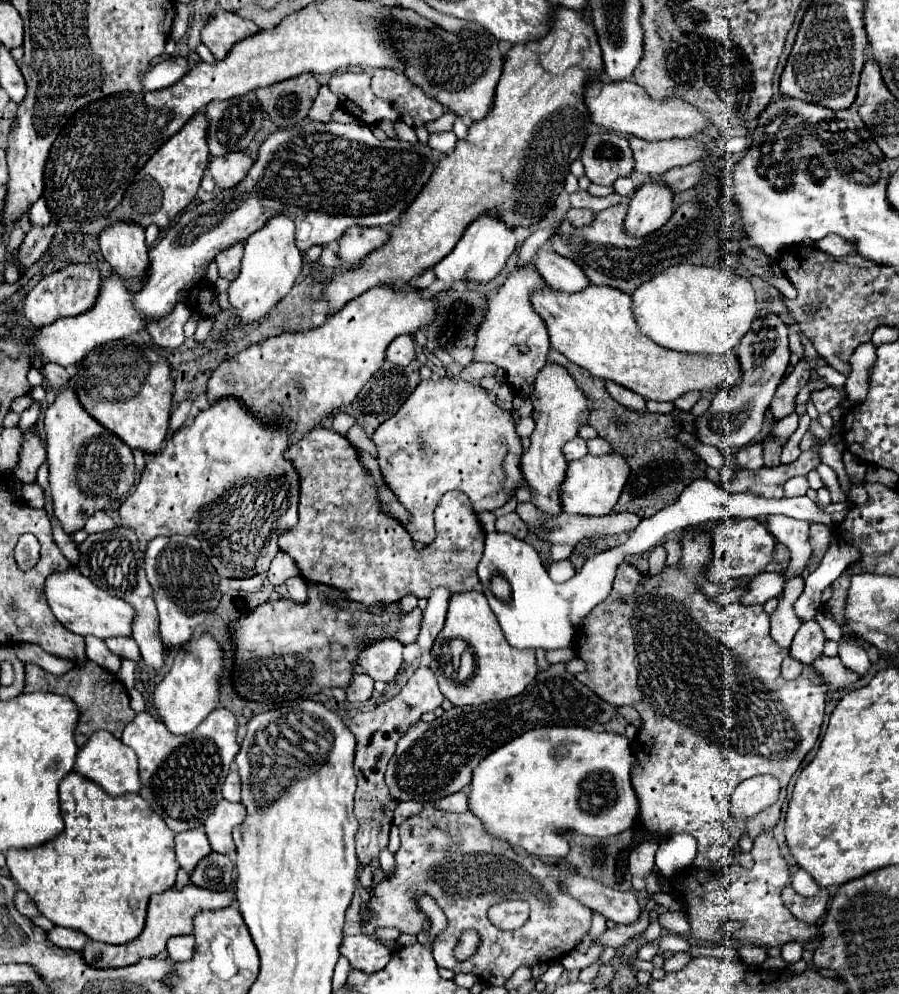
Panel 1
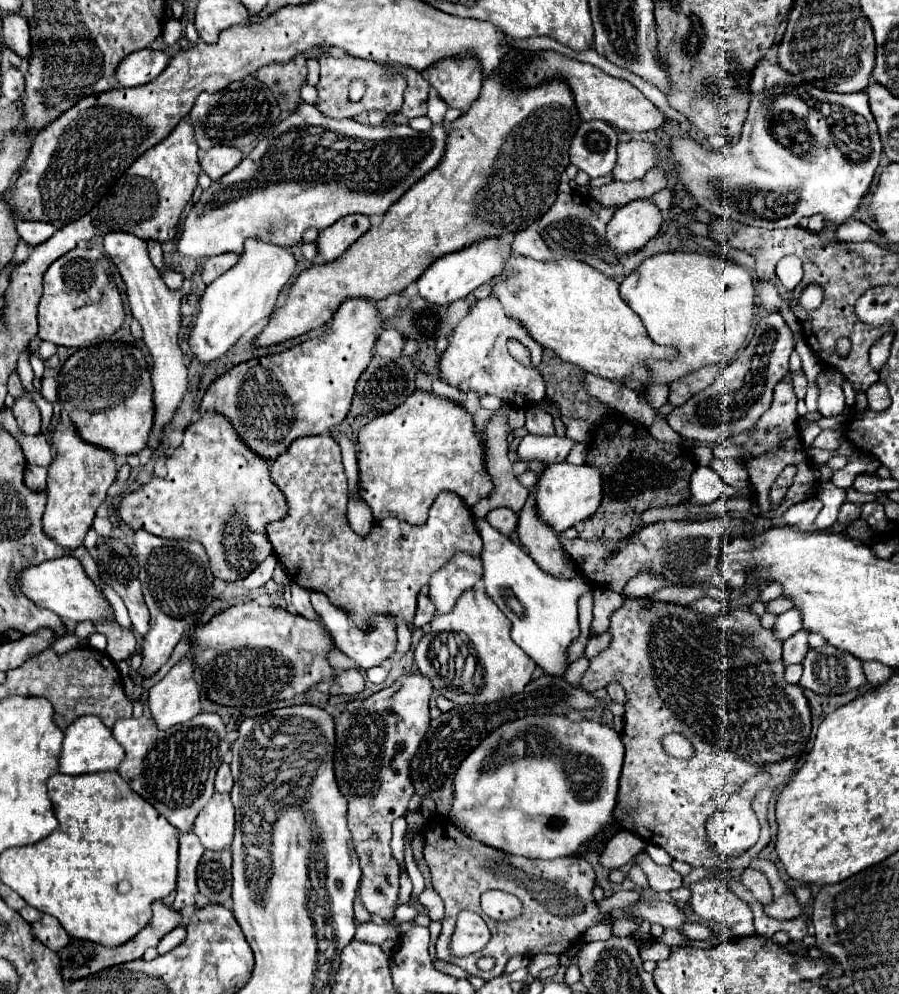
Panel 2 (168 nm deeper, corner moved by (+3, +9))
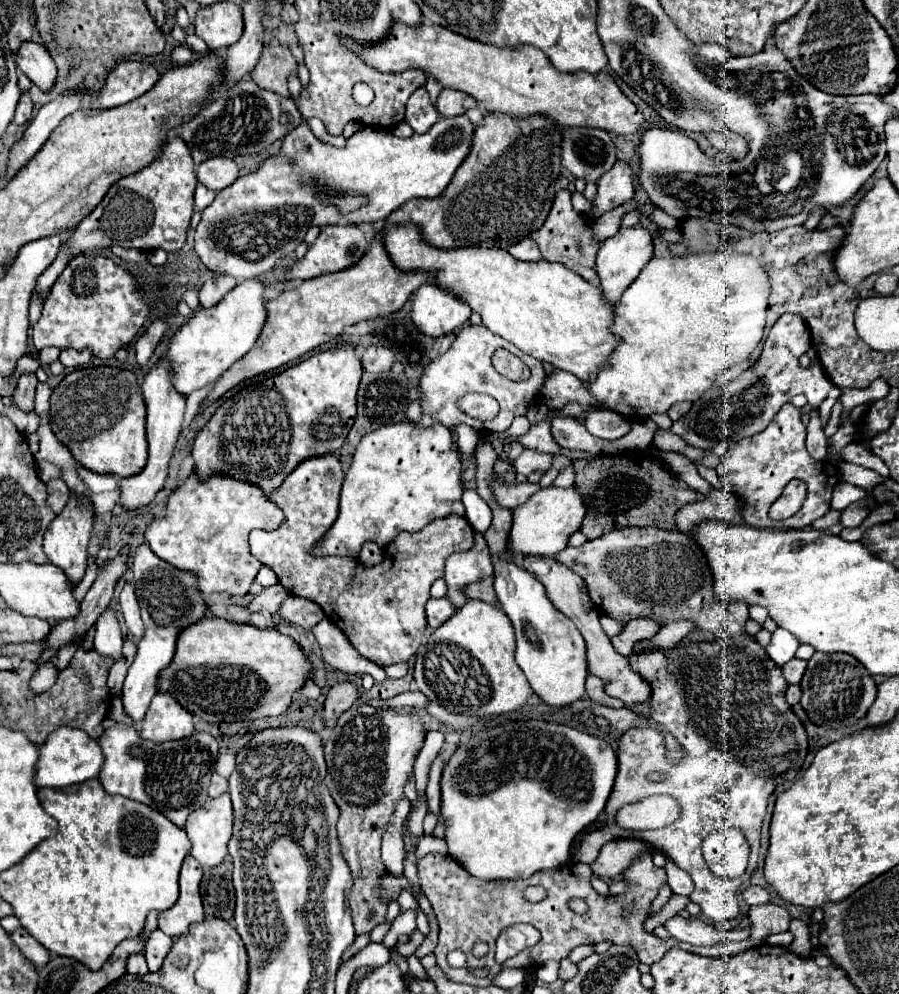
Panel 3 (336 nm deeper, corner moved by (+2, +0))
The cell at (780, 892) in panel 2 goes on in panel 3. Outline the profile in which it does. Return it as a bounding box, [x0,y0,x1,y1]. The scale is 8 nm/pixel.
[750,904,790,940]

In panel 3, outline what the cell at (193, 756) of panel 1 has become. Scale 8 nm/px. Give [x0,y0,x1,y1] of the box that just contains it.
[98,722,218,826]

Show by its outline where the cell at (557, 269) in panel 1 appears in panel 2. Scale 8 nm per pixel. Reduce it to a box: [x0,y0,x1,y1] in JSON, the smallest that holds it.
[511,229,555,261]

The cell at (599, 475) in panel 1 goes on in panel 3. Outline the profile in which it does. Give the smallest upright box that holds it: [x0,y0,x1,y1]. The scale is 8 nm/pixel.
[508,488,584,558]

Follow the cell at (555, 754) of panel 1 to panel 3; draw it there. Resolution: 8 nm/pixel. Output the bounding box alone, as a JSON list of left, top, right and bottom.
[440,720,616,880]

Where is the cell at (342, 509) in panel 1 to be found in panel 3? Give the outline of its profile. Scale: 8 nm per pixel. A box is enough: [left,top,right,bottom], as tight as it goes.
[250,456,474,668]

